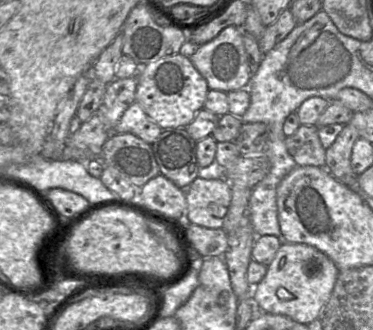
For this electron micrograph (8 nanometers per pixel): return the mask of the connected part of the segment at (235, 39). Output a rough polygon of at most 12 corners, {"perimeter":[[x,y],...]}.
{"perimeter":[[224,28],[190,57],[210,90],[248,89],[242,29]]}

